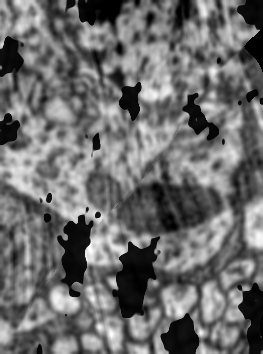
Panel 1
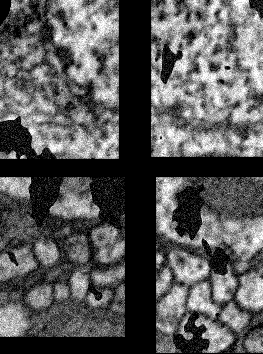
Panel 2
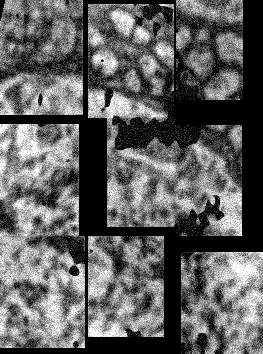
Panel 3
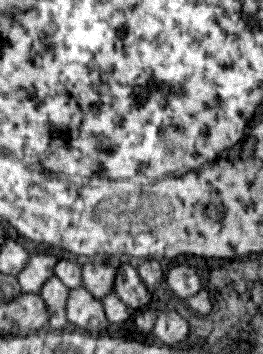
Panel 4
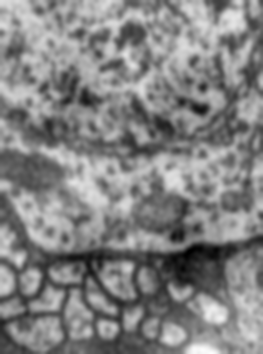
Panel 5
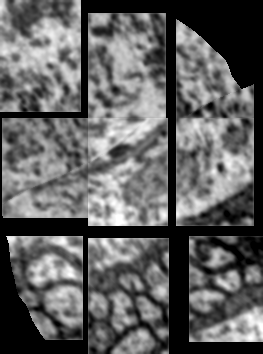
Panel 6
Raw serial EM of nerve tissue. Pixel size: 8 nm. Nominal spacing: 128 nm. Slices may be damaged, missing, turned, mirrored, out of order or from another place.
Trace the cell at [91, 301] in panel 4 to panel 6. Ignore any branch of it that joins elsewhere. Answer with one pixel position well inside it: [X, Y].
[206, 301]

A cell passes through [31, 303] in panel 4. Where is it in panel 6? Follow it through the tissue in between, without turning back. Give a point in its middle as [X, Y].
[127, 351]

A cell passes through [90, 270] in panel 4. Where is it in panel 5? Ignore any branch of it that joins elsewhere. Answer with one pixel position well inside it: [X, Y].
[95, 297]

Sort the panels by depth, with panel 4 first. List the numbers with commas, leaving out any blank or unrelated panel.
4, 3, 6, 5, 2, 1

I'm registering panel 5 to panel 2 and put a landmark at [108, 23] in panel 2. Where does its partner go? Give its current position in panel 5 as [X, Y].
[177, 41]

